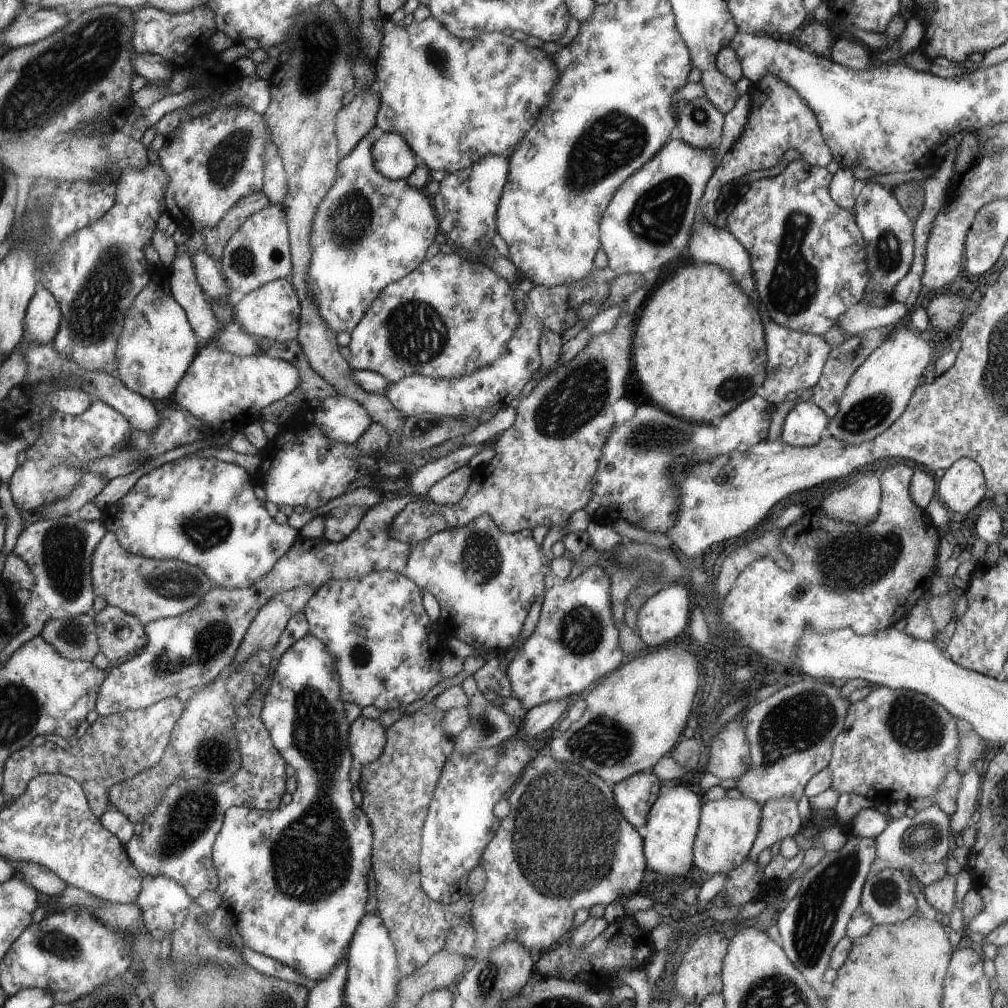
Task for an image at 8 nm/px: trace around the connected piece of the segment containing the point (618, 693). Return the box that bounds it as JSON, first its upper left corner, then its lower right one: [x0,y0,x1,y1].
[550,648,698,785]

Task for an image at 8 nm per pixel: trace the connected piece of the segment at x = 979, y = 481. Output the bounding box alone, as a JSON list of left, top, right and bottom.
[936,457,989,516]

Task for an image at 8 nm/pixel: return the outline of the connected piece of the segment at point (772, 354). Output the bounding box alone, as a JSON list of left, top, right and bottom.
[759,303,831,408]

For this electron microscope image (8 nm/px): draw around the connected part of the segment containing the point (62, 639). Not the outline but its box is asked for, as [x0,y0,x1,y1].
[40,612,99,661]

